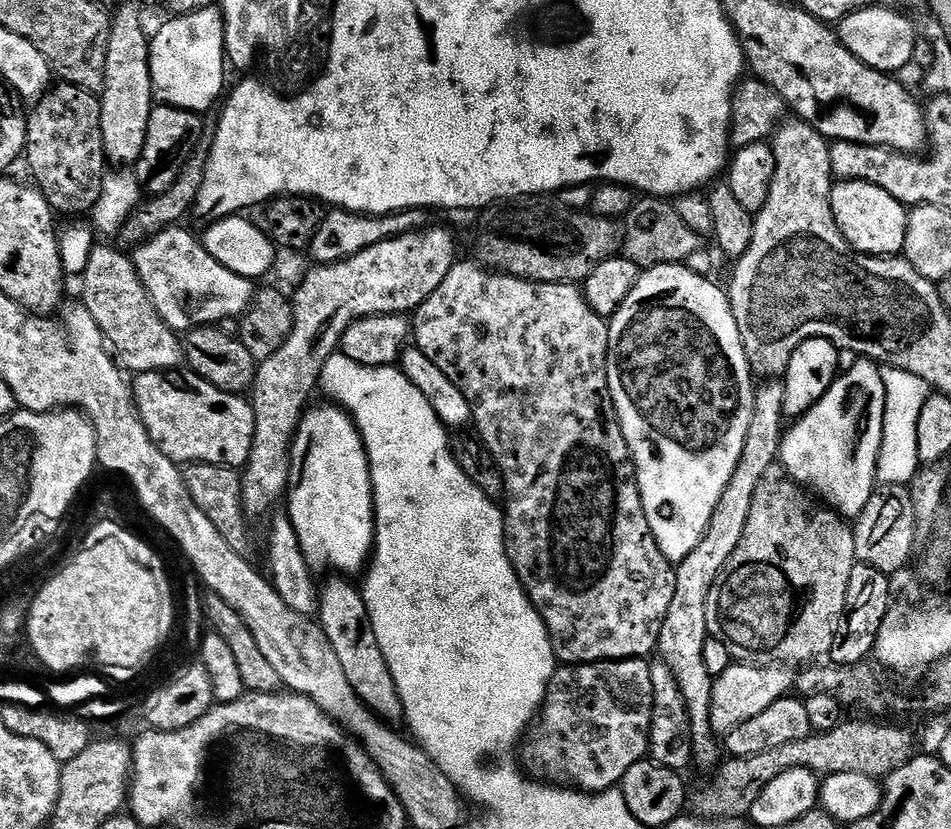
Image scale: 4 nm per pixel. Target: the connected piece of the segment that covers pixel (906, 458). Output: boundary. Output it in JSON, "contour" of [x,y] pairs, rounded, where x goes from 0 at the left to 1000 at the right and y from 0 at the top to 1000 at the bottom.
{"contour":[[[933,440],[926,445],[930,468],[928,536],[921,561],[921,575],[932,586],[956,585],[966,571],[968,552],[964,540],[965,507],[978,476],[978,467],[963,452]]]}

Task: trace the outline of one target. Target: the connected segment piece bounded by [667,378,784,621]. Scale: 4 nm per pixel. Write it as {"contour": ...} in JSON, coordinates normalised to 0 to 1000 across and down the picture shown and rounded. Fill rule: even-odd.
{"contour":[[[816,456],[811,457],[809,463],[809,468],[799,469],[798,467],[794,472],[795,487],[792,492],[789,521],[785,524],[780,550],[748,622],[742,644],[739,645],[734,659],[722,669],[722,673],[714,677],[712,682],[709,723],[705,726],[701,737],[705,743],[707,743],[707,733],[711,733],[711,729],[715,729],[715,733],[728,733],[728,738],[732,738],[732,749],[736,749],[736,743],[743,739],[746,712],[749,710],[750,702],[758,690],[759,683],[767,676],[768,668],[779,653],[792,593],[803,574],[809,571],[811,566],[809,563],[819,549],[818,537],[822,530],[820,511],[824,507],[824,464]]]}

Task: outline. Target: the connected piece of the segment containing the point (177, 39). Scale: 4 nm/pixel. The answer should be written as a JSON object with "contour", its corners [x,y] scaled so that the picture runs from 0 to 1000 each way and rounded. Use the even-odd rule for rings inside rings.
{"contour":[[[224,7],[208,10],[206,14],[182,18],[158,48],[160,105],[165,122],[182,130],[195,130],[198,135],[216,138],[223,124],[237,110],[236,27],[232,11]]]}

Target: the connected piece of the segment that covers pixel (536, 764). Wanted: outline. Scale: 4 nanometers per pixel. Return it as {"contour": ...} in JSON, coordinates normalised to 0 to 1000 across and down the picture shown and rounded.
{"contour":[[[666,794],[586,805],[566,860],[568,883],[560,885],[551,907],[550,925],[556,932],[565,931],[559,934],[569,942],[600,948],[619,958],[647,952],[655,941],[658,929],[678,916],[681,908],[681,882],[686,878],[688,858],[686,806],[681,800],[680,795]]]}

